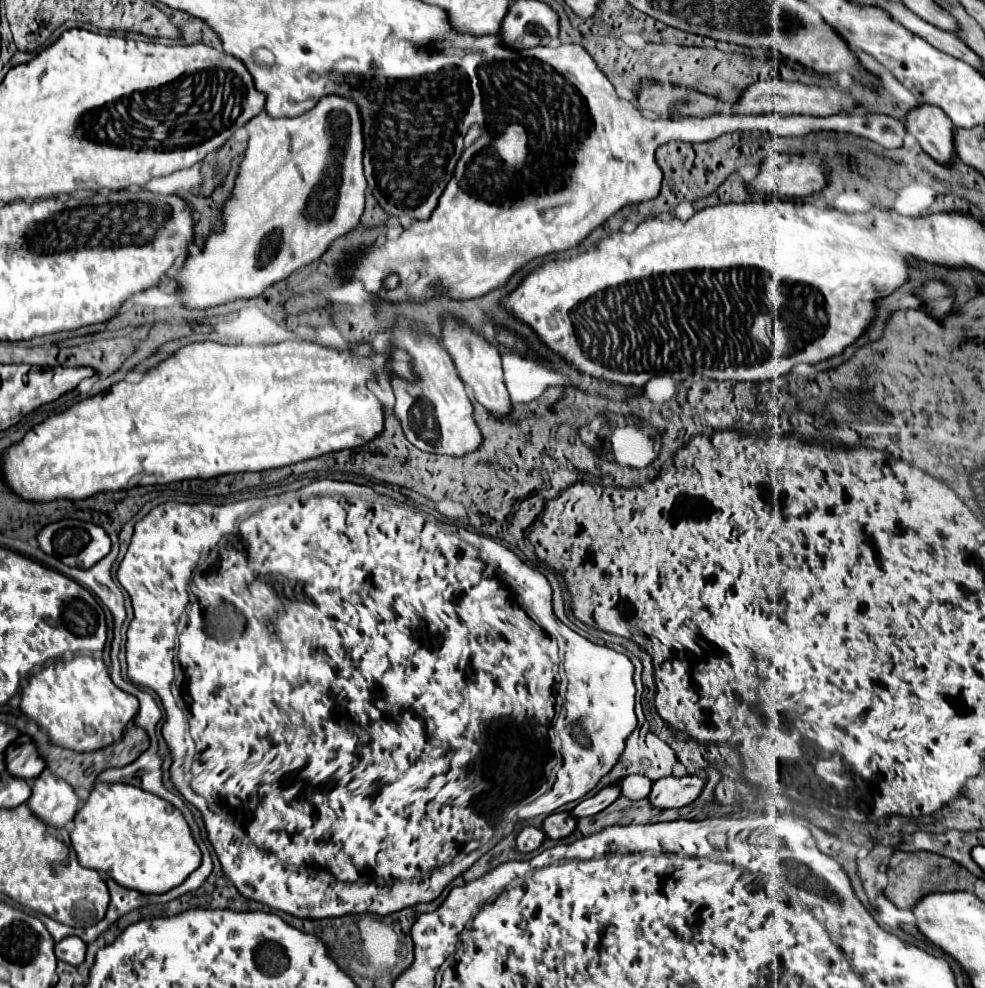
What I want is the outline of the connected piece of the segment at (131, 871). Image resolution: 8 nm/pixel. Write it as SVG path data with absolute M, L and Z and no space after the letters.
M96 783L90 797L74 817L70 839L82 865L96 871L106 871L118 885L142 893L166 893L182 885L186 877L200 865L200 849L194 843L190 827L184 821L182 813L168 801L132 785Z

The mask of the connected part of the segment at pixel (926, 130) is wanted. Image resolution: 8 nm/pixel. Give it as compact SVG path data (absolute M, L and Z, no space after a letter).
M922 105L922 107L912 109L906 117L906 129L918 139L920 147L936 163L944 167L952 165L956 157L956 149L954 149L954 129L956 127L946 117L946 113L942 113L942 109L934 105Z

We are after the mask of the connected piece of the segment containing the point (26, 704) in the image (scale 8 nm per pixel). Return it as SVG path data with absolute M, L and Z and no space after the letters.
M78 655L72 661L54 661L30 675L20 695L20 711L36 725L44 727L54 745L76 753L90 753L118 741L126 723L138 711L138 699L118 689L104 661L92 655Z

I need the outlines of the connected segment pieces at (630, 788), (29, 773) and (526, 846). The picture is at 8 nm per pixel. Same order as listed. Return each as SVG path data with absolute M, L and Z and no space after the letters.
M628 775L622 779L622 795L628 799L644 799L652 791L652 781L644 775Z
M20 735L8 745L4 761L6 761L6 771L22 779L34 779L44 769L44 761L42 757L38 757L38 751L28 735Z
M524 827L516 837L518 851L520 853L530 853L530 851L538 849L544 843L544 839L546 839L546 833L540 827Z

